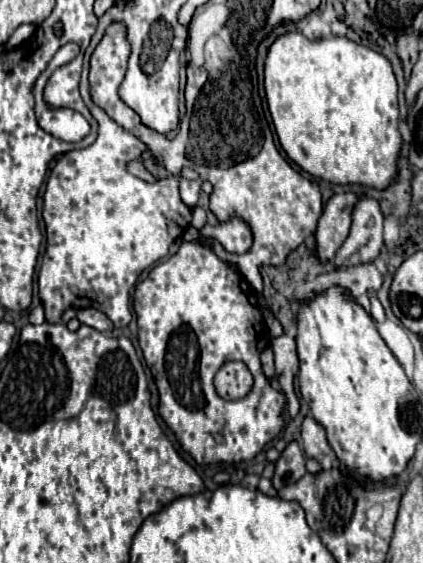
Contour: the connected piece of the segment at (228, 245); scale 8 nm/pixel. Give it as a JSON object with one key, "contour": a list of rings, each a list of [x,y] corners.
{"contour":[[[228,219],[224,223],[218,225],[206,224],[201,230],[201,235],[206,237],[214,237],[218,239],[224,249],[228,253],[236,253],[236,255],[244,255],[250,251],[252,247],[252,231],[248,227],[248,223],[244,219]]]}

